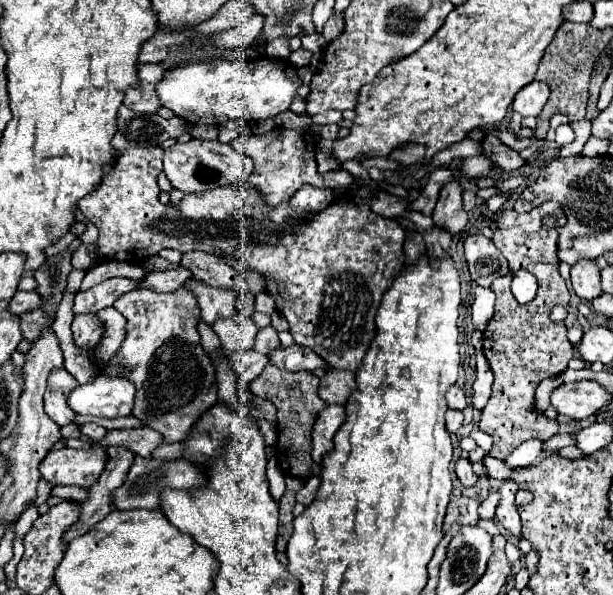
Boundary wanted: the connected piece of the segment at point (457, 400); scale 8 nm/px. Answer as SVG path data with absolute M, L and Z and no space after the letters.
M451 386L445 394L445 400L449 404L449 408L453 410L463 410L467 406L467 398L465 398L465 392L459 388L459 386Z

